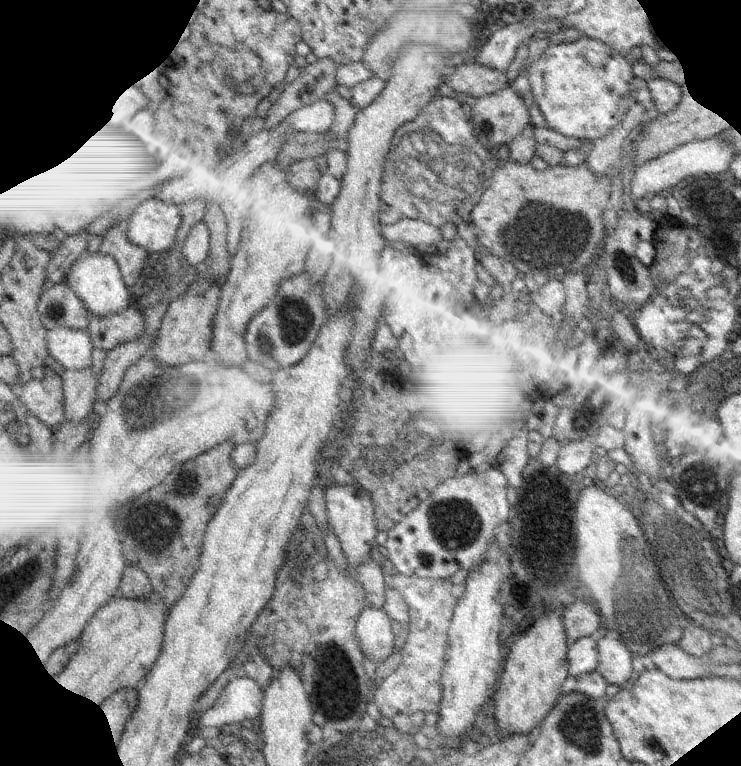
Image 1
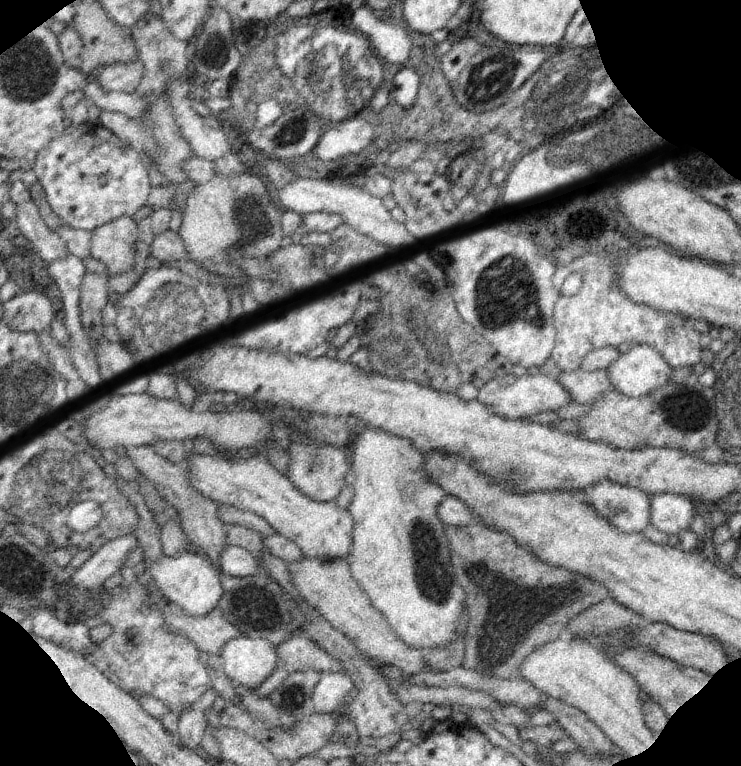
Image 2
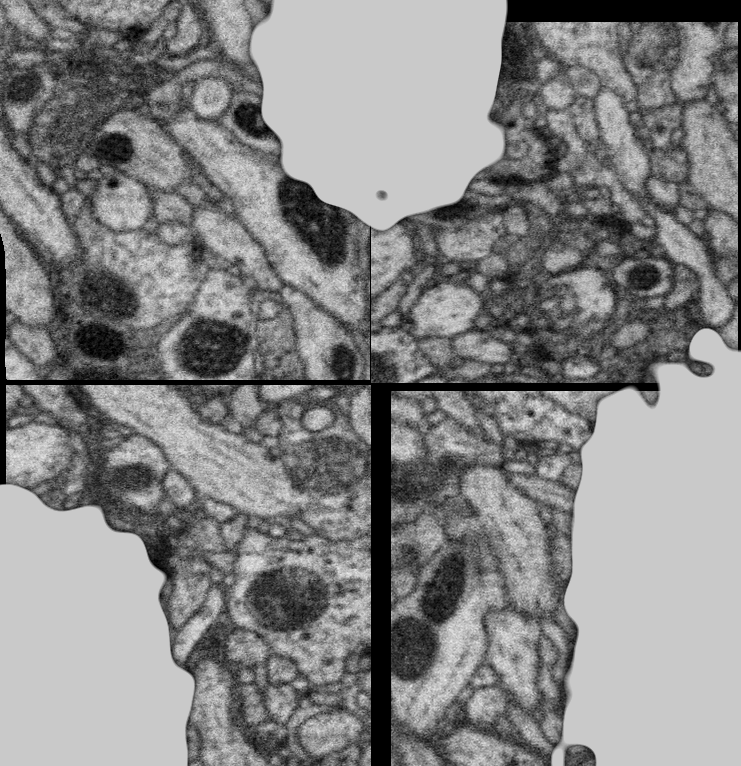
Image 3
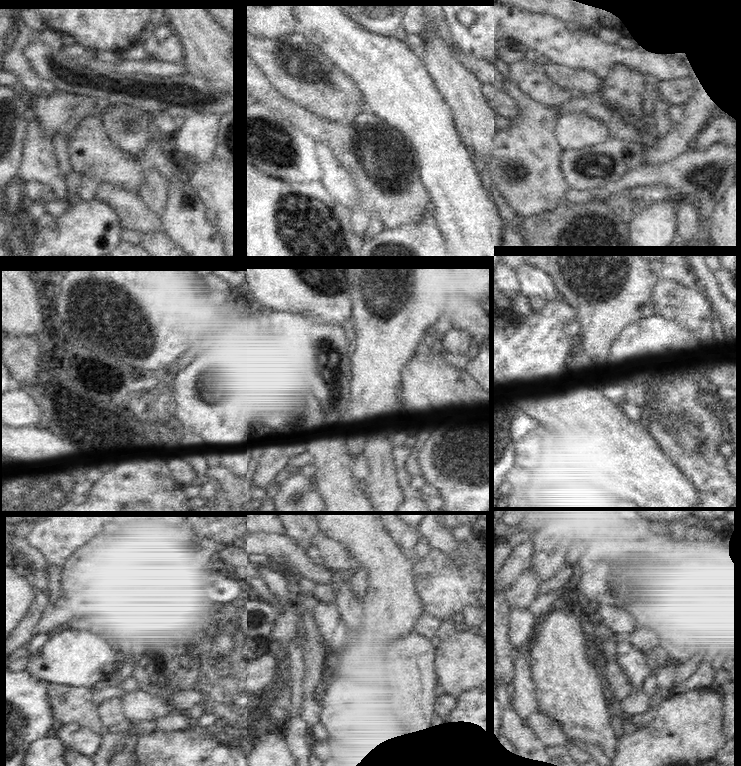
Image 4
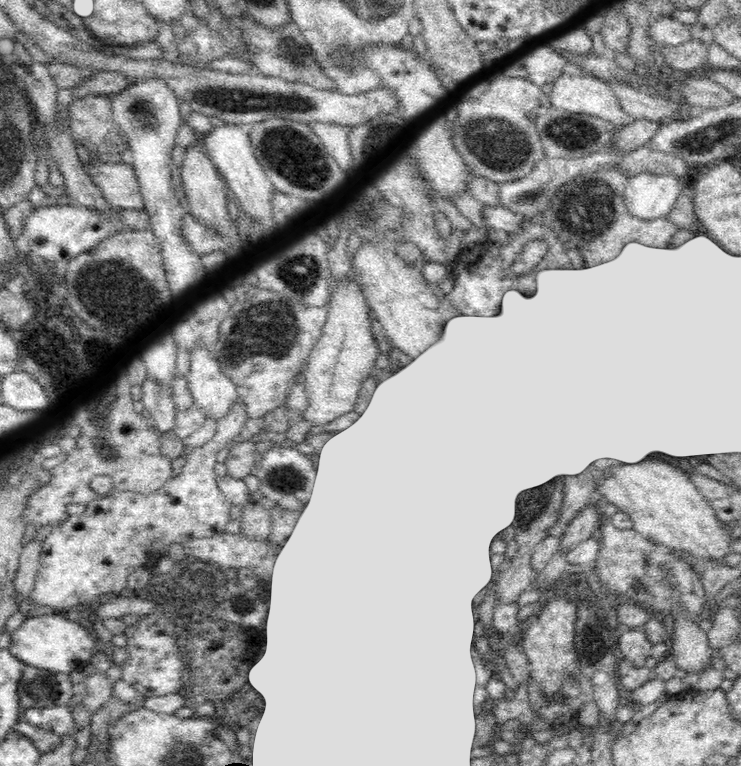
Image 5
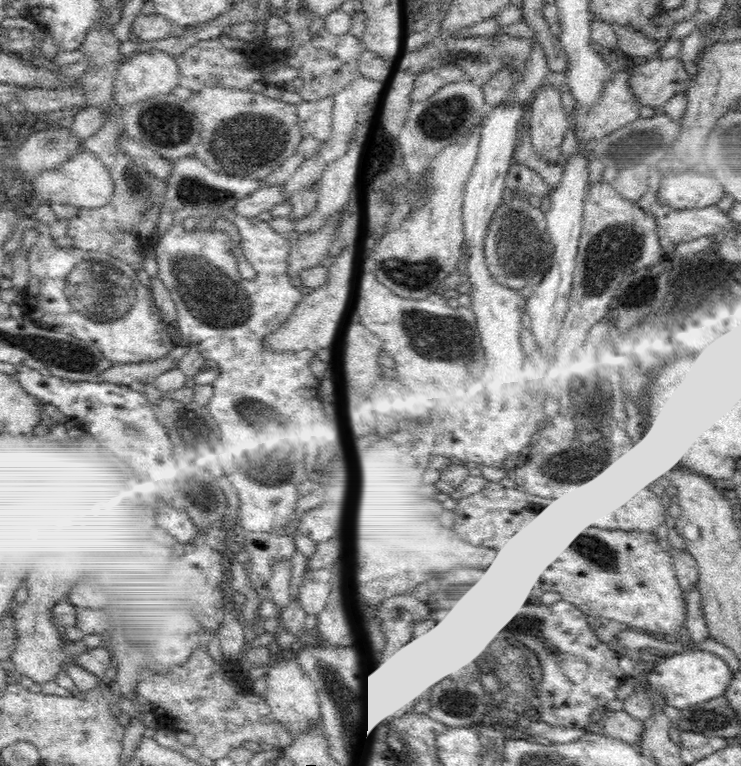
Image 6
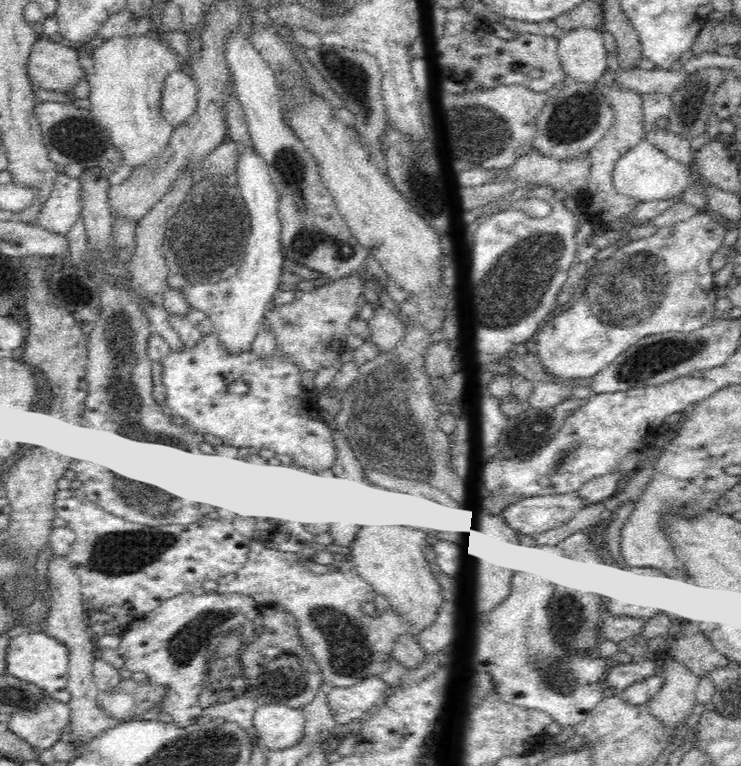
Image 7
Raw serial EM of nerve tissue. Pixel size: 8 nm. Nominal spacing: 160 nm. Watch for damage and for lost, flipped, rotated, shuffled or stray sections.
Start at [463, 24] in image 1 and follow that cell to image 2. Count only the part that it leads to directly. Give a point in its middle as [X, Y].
[30, 311]

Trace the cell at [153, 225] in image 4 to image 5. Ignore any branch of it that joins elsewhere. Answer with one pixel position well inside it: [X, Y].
[119, 184]

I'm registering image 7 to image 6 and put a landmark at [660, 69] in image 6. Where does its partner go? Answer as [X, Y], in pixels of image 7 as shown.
[73, 70]

